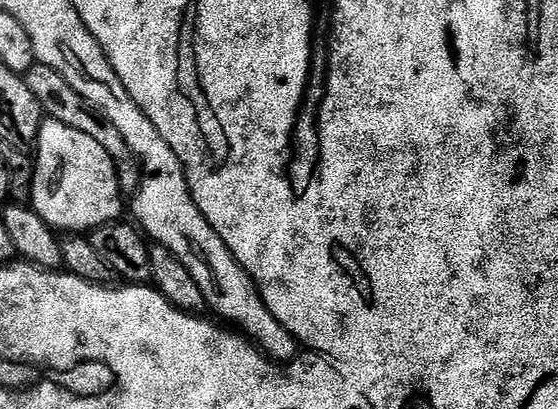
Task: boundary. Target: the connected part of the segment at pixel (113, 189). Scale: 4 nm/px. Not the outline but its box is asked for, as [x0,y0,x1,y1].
[30,117,126,232]

